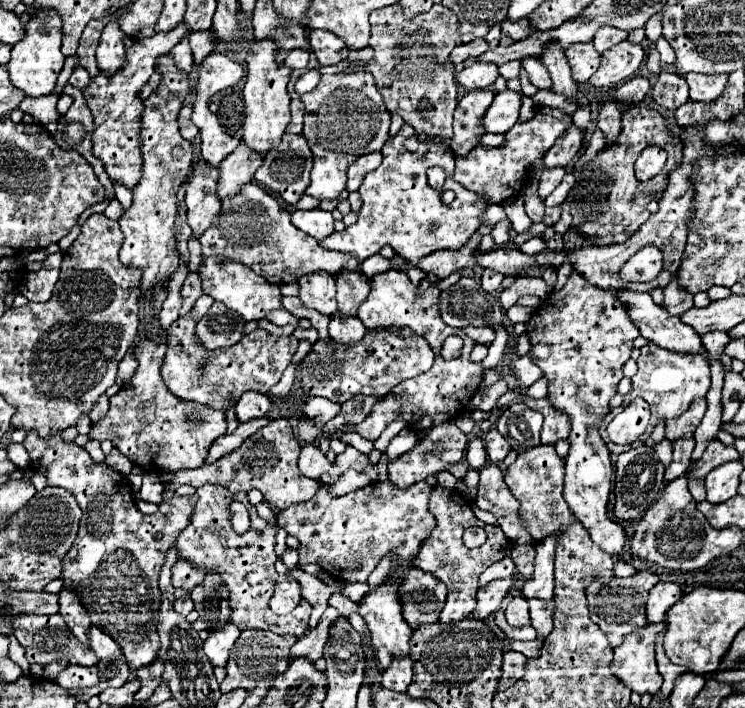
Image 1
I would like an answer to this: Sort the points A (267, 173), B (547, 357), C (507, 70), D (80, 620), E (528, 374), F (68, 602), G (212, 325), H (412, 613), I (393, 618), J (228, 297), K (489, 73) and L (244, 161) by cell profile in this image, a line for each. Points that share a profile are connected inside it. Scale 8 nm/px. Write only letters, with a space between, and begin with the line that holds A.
A
B
C
D F
E
G
H
I
J
K
L

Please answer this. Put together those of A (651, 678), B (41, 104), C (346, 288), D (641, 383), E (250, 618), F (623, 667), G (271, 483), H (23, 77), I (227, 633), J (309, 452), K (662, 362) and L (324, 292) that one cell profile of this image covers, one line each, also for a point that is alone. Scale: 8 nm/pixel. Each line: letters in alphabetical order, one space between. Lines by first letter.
A F
B
C
D K
E
G
H
I
J
L

